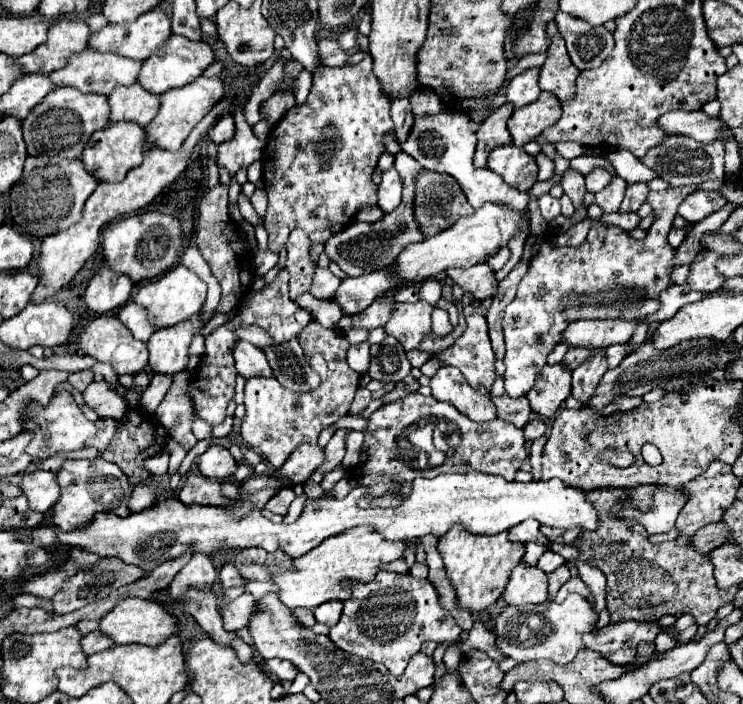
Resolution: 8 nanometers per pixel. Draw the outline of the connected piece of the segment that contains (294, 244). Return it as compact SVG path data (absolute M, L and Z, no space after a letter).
M295 229L289 235L289 241L287 241L287 271L291 275L289 289L291 289L293 301L299 295L311 291L315 261L311 257L311 241L301 229Z

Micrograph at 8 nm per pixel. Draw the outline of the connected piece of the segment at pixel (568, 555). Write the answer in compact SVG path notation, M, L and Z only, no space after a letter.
M549 542L551 551L561 555L564 559L575 559L577 548L570 545L559 545L557 542Z

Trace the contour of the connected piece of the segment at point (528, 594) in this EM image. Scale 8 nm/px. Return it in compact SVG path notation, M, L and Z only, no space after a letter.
M521 561L511 571L511 577L503 589L503 599L507 605L543 603L547 601L547 589L547 575L541 569L529 567Z

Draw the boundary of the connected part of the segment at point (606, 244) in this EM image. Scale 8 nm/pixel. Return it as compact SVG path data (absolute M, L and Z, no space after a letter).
M675 187L667 191L649 191L647 203L653 207L655 223L647 231L649 239L631 239L627 231L615 225L595 225L588 232L587 239L579 247L553 247L545 241L545 249L541 245L539 255L529 263L527 275L521 279L517 287L515 299L503 311L503 333L505 333L505 389L511 397L525 395L539 373L539 369L547 363L547 355L553 351L557 343L561 343L563 329L577 319L637 319L657 311L659 293L671 285L669 273L673 269L673 249L667 243L667 233L673 227L673 219L677 215L677 205L685 199L687 193L695 191L697 187Z

